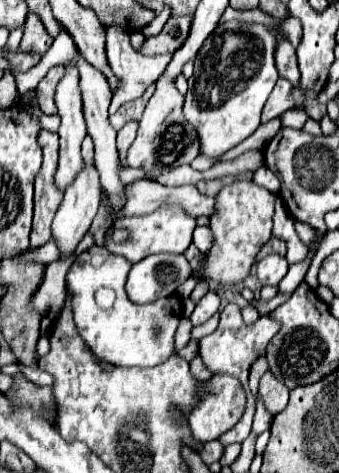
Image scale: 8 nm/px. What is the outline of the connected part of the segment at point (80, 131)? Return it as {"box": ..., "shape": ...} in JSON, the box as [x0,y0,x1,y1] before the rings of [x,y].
{"box":[56,64,86,190],"shape":[[[66,64],[64,66],[64,76],[58,82],[56,88],[56,106],[58,106],[58,116],[62,118],[58,136],[60,136],[60,162],[58,162],[58,170],[56,170],[56,186],[60,190],[64,190],[74,176],[80,172],[80,168],[84,166],[82,156],[80,156],[80,144],[86,136],[86,124],[84,124],[84,114],[82,114],[82,96],[80,96],[80,84],[78,84],[80,76],[78,76],[78,68],[76,64]]]}

